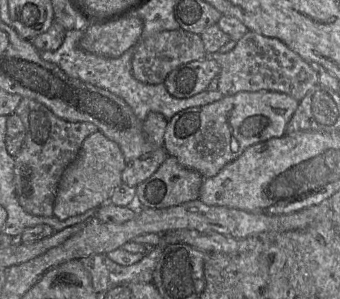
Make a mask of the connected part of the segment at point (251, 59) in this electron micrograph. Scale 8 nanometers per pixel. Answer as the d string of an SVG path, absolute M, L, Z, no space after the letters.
M250 30L237 41L236 46L231 51L208 56L211 56L220 66L217 90L223 96L232 96L238 92L264 90L284 93L300 101L313 87L319 84L317 74L312 66L283 42Z

